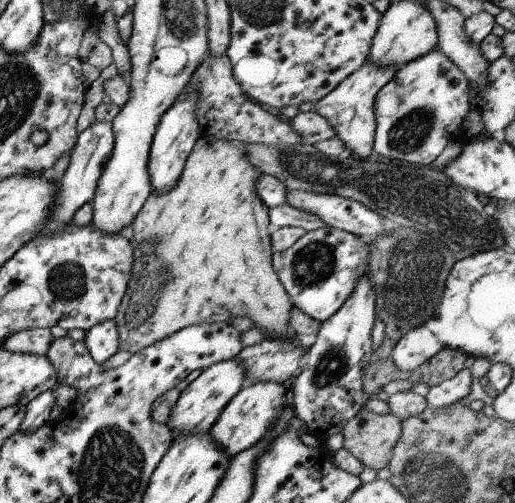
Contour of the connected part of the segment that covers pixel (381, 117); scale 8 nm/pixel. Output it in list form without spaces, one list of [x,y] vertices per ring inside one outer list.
[[[438,48],[402,66],[375,98],[375,152],[402,163],[431,166],[469,114],[469,84],[461,69]]]

